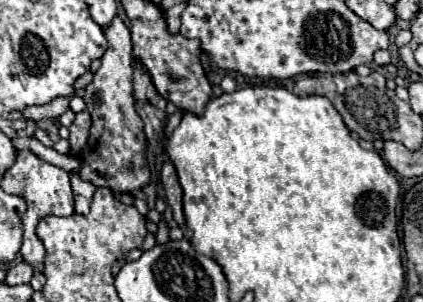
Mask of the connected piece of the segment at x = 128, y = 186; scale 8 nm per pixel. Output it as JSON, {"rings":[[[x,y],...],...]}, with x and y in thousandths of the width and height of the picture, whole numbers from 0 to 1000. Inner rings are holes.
{"rings":[[[274,53],[265,86],[251,99],[251,126],[255,126],[255,166],[241,185],[241,219],[222,245],[222,265],[203,285],[199,338],[217,384],[217,424],[213,424],[208,477],[189,497],[184,583],[203,603],[217,603],[227,623],[251,616],[279,642],[312,642],[317,629],[331,629],[355,609],[355,556],[345,543],[340,404],[317,351],[322,331],[317,331],[317,291],[312,291],[312,132],[307,132],[307,99],[284,66],[284,53]]]}

